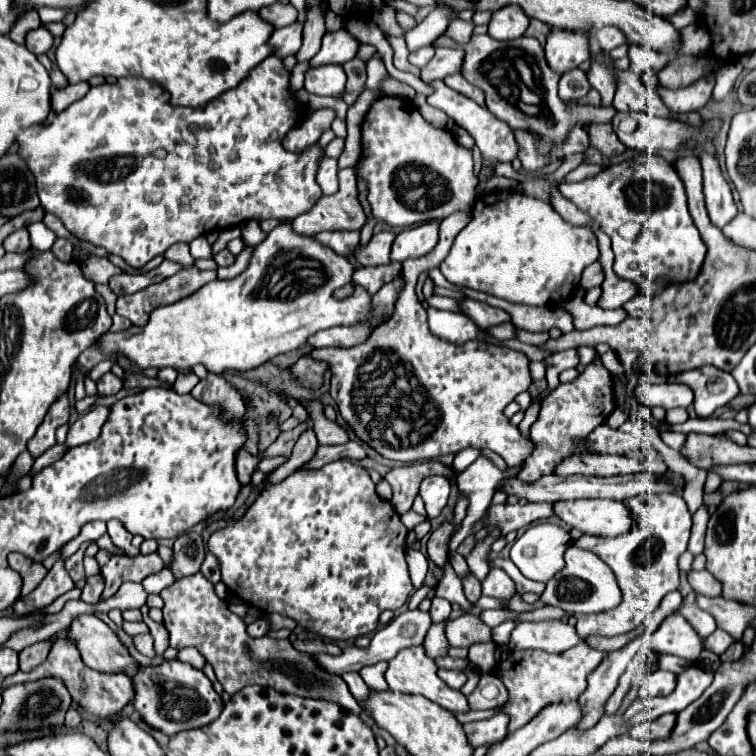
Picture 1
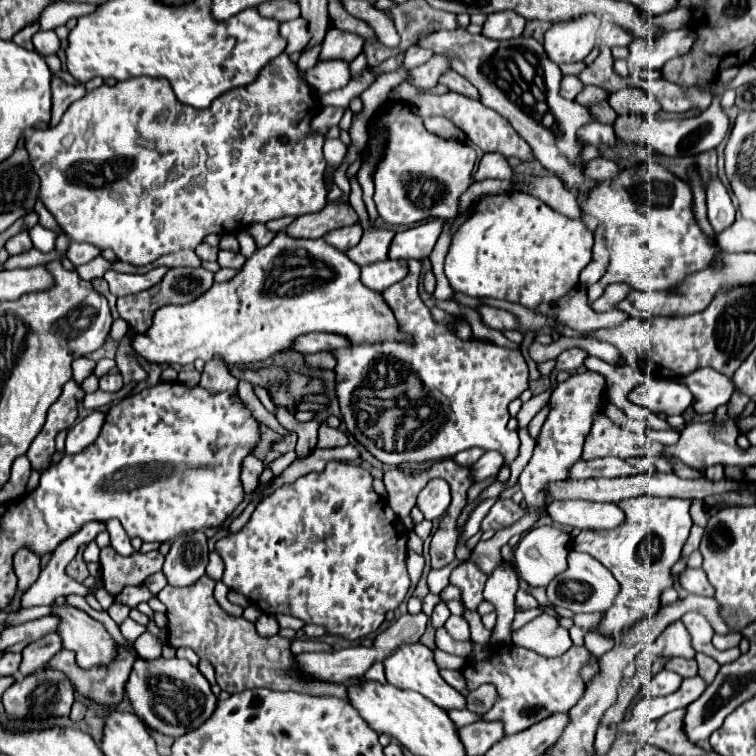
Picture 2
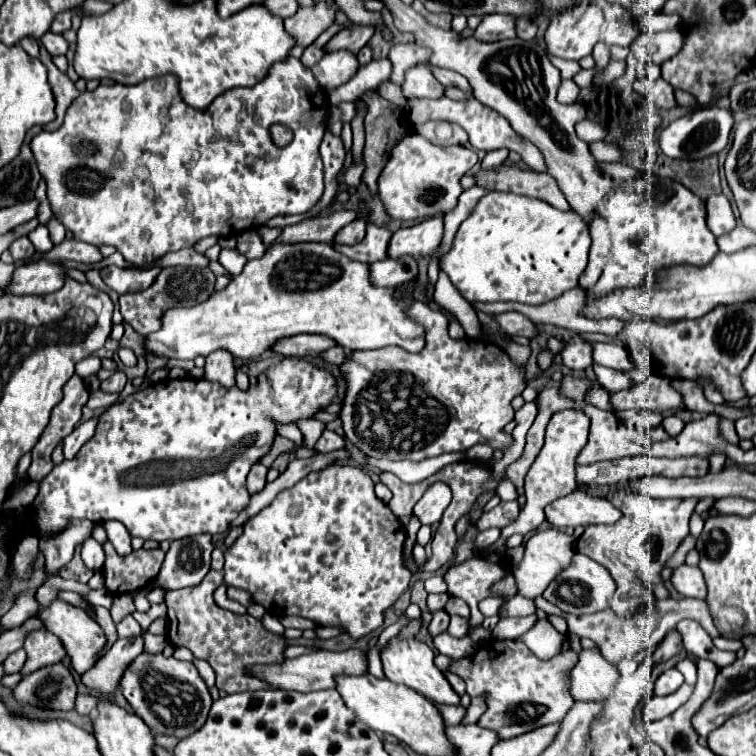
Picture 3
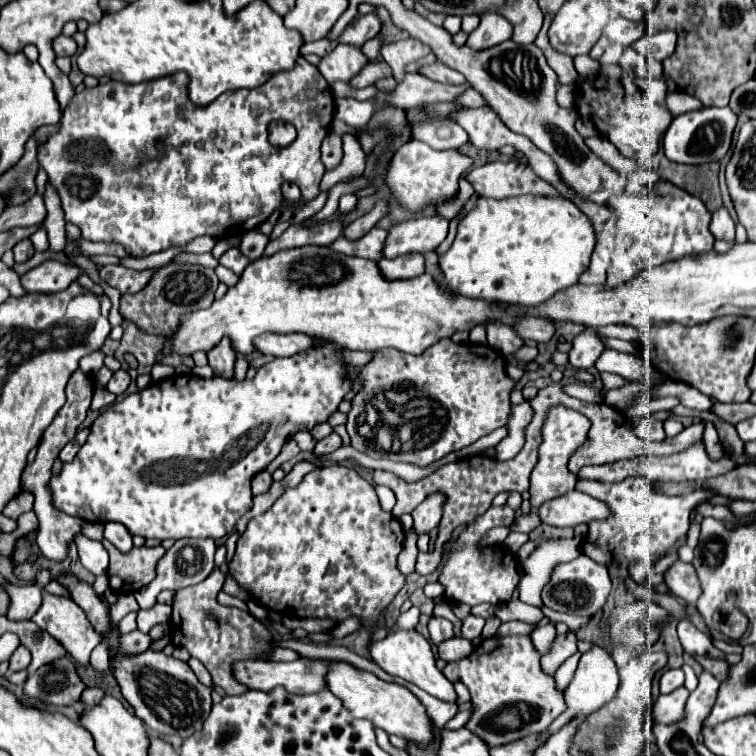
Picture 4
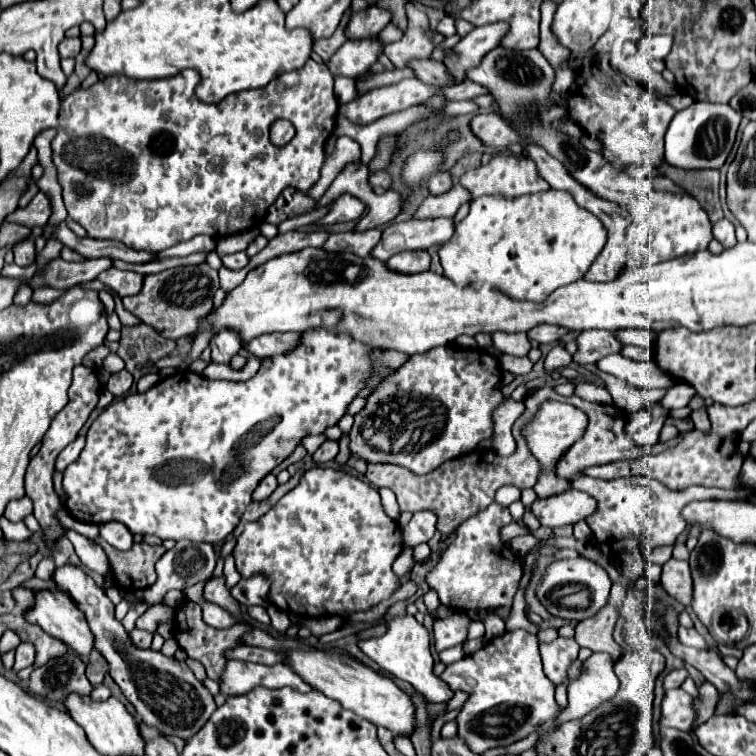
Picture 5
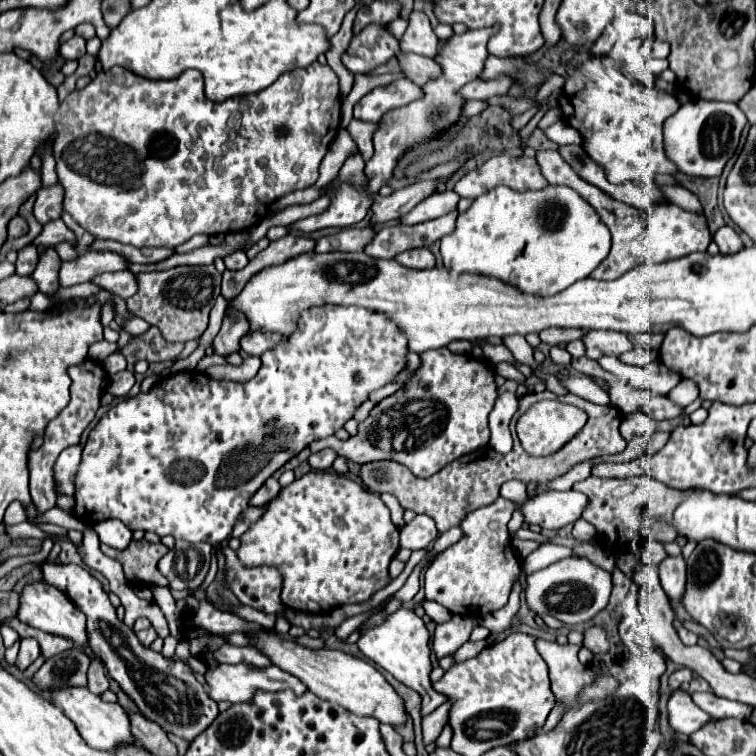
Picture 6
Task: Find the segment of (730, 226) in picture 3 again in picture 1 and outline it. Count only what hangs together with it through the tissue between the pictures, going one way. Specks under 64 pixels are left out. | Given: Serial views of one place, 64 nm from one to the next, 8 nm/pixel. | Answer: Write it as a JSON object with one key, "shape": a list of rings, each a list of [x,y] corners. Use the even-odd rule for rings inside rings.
{"shape":[[[700,154],[700,162],[704,170],[704,196],[710,220],[714,226],[724,228],[736,216],[732,190],[720,172],[716,154]]]}

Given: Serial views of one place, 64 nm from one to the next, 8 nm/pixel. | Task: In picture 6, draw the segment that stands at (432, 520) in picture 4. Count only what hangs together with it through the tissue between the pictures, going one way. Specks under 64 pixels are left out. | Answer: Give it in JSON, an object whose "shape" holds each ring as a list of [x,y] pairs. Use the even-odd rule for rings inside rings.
{"shape":[[[416,516],[410,524],[400,528],[400,548],[408,550],[422,550],[428,548],[430,542],[438,538],[436,524],[428,516]]]}

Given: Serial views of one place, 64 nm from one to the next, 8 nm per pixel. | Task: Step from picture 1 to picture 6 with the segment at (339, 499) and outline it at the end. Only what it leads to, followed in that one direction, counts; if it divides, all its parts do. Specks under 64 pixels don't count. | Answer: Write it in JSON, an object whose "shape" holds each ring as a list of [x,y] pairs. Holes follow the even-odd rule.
{"shape":[[[326,470],[308,472],[282,488],[268,504],[262,518],[250,526],[240,542],[238,558],[244,566],[274,566],[282,572],[284,606],[312,614],[326,614],[342,604],[366,602],[376,590],[390,582],[388,564],[398,552],[398,528],[392,524],[390,510],[382,504],[378,494],[364,490],[362,484],[346,476]]]}

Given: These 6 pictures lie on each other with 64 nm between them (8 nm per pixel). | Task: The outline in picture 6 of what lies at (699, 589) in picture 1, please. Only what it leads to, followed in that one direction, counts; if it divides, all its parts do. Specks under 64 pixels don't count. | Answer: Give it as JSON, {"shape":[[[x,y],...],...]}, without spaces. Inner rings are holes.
{"shape":[[[666,556],[658,564],[658,574],[660,574],[660,584],[668,598],[680,600],[686,588],[686,562],[682,556]]]}

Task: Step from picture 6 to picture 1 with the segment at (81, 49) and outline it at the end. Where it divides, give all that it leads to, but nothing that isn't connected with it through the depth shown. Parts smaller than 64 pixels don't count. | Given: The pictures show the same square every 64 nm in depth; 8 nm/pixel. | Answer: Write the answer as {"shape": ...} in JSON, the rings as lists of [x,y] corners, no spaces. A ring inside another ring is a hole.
{"shape":[[[40,26],[40,28],[32,30],[32,32],[28,32],[26,46],[34,54],[46,54],[54,46],[54,36],[44,26]]]}

